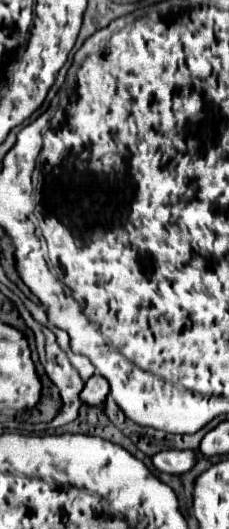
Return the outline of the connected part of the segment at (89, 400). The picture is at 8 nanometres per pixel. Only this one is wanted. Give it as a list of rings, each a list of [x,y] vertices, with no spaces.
[[[94,374],[94,376],[84,384],[84,390],[80,392],[80,400],[82,400],[84,404],[88,404],[88,406],[102,404],[108,392],[110,392],[108,382],[106,382],[100,374]]]

